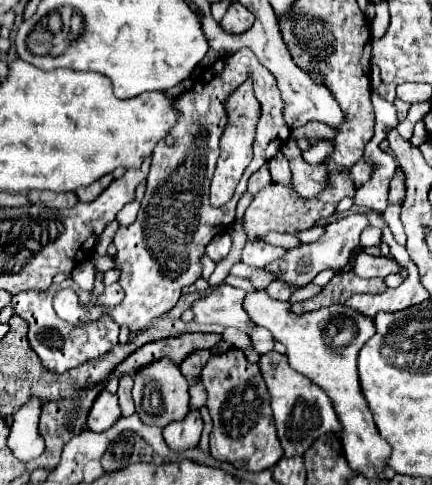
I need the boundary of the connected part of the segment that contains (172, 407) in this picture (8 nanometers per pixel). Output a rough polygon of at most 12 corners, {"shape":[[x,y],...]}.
{"shape":[[168,358],[136,370],[132,398],[146,424],[182,420],[188,382]]}

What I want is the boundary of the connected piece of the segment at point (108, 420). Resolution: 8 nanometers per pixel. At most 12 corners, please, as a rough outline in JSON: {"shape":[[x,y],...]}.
{"shape":[[102,390],[88,412],[88,428],[102,432],[120,416],[116,394]]}

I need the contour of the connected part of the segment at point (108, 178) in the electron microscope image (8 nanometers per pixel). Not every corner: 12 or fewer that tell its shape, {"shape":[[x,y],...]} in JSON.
{"shape":[[112,174],[76,190],[80,202],[92,202],[110,186]]}

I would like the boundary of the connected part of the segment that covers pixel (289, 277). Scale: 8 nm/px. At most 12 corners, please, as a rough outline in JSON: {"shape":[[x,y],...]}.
{"shape":[[366,212],[326,226],[320,240],[288,250],[266,270],[306,286],[344,268],[368,226]]}

